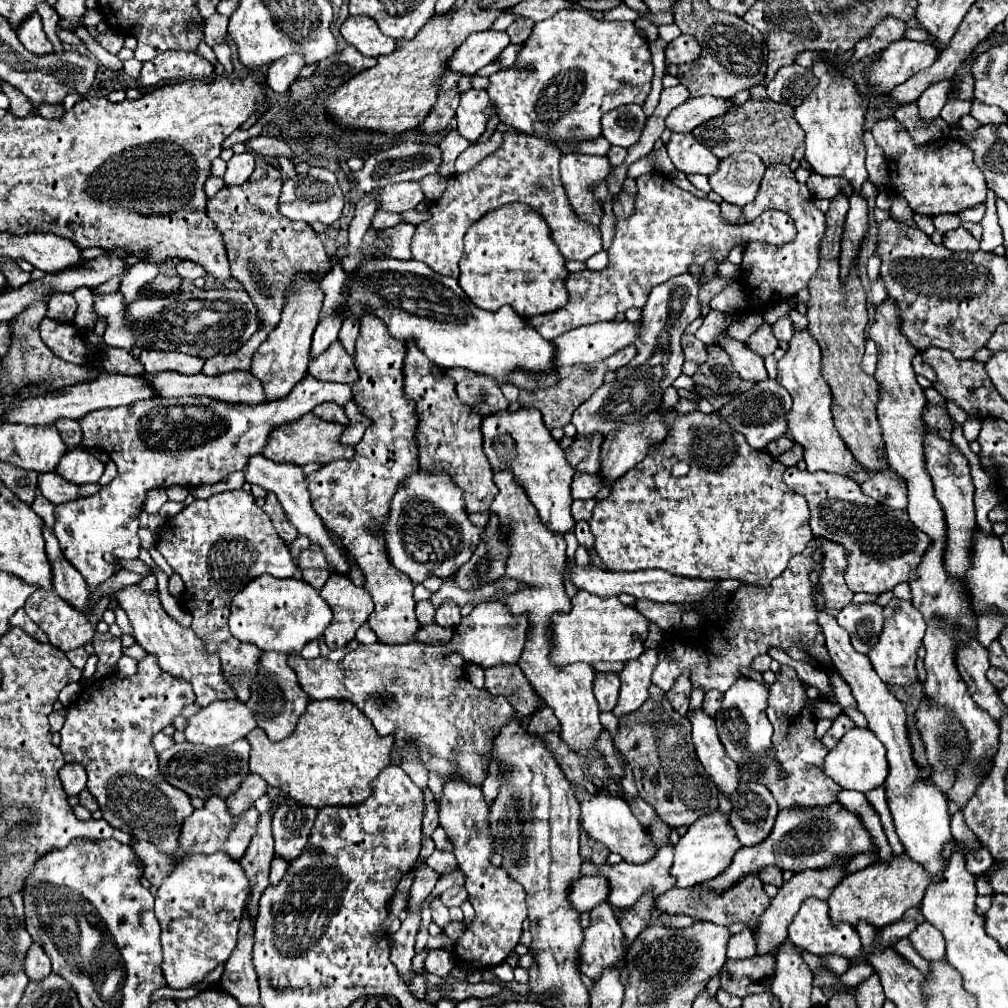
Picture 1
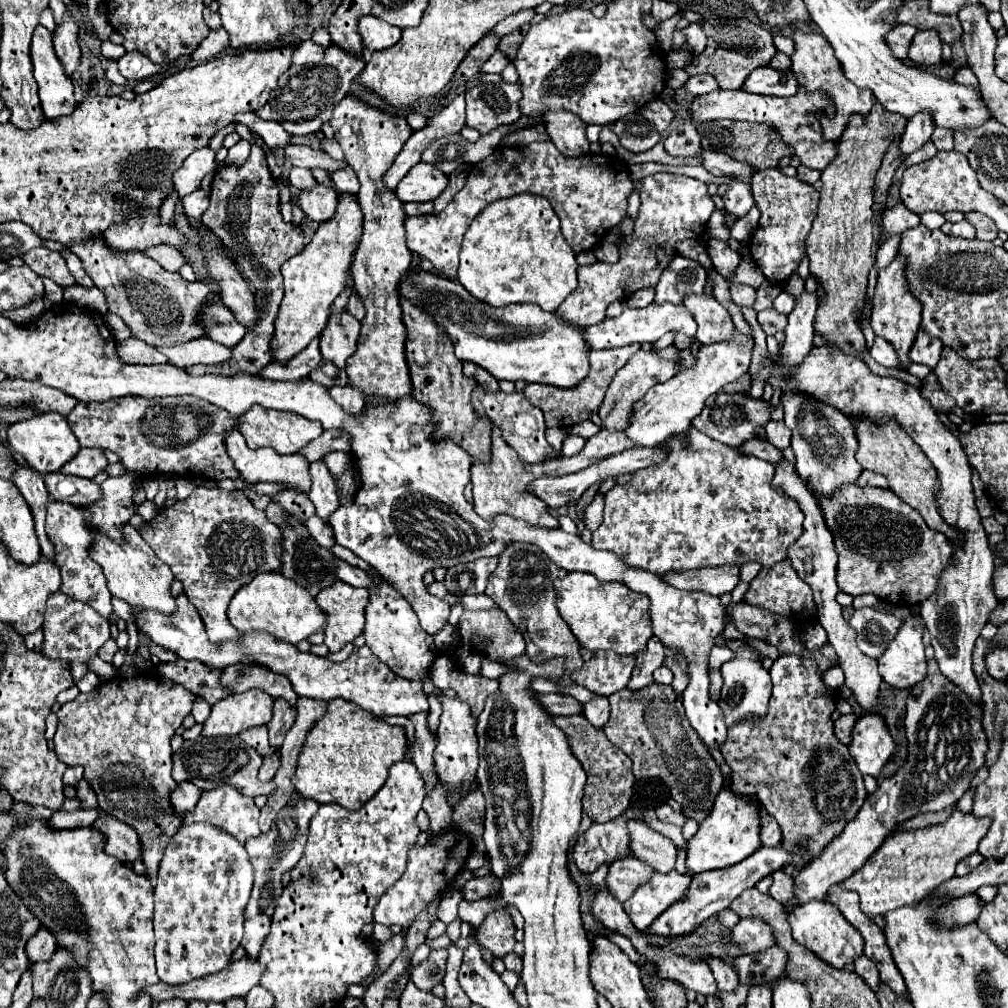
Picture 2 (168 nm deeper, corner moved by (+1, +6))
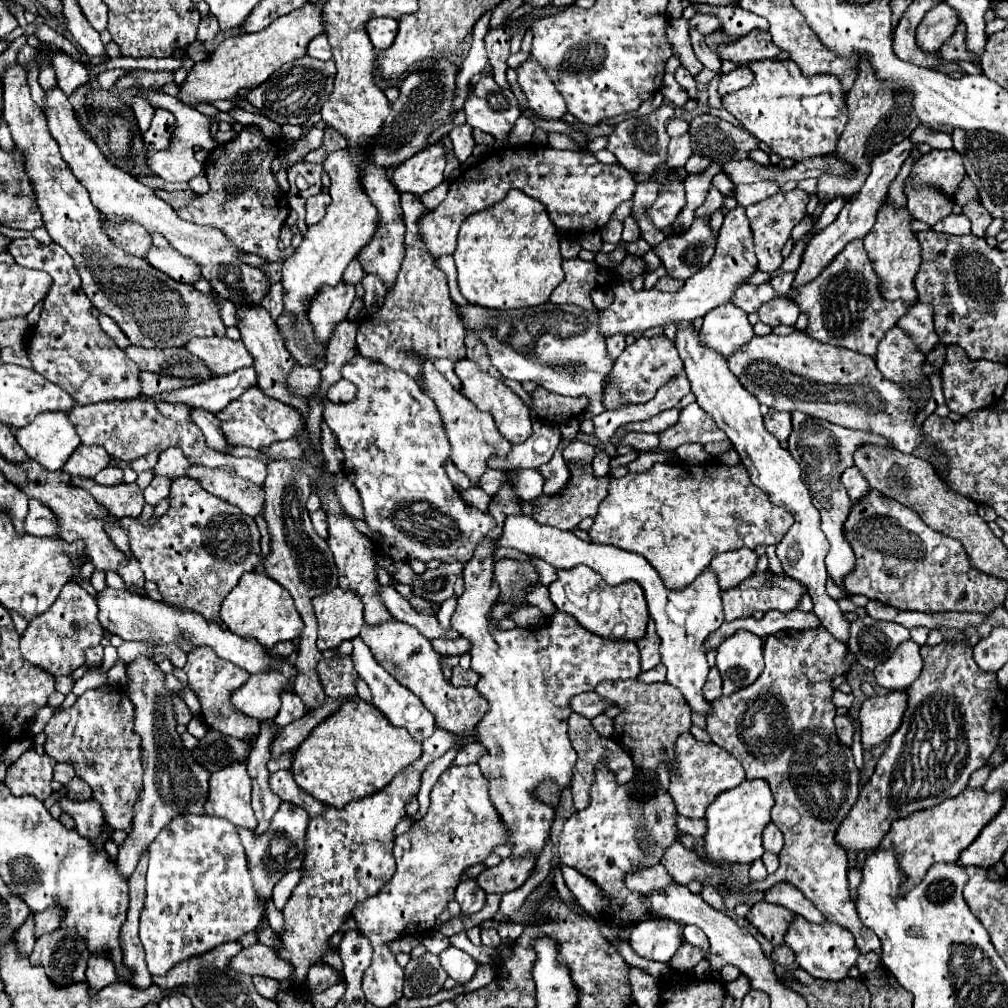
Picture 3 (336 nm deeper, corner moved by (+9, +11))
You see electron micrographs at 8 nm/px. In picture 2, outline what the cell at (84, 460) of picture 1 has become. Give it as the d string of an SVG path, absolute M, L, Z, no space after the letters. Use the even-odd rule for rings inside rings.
M81 449L71 463L63 465L65 475L77 475L77 477L87 477L93 479L95 475L99 475L103 469L107 467L107 457L101 449Z

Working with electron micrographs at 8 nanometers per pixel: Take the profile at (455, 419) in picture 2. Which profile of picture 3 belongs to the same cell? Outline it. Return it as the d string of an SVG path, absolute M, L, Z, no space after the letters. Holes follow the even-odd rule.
M401 194L405 232L405 260L401 264L395 286L387 292L379 312L365 320L357 332L357 348L361 356L383 362L387 368L407 372L413 380L423 380L423 356L457 388L461 382L455 376L455 362L465 358L465 330L455 304L449 298L447 278L435 266L435 258L423 246L417 220L427 212L417 196Z

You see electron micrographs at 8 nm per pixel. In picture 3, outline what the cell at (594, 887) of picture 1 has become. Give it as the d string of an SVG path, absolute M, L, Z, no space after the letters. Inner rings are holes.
M655 864L651 868L627 872L623 882L625 882L627 890L631 890L631 892L649 894L653 890L663 890L671 882L671 876L665 872L665 868L661 864Z

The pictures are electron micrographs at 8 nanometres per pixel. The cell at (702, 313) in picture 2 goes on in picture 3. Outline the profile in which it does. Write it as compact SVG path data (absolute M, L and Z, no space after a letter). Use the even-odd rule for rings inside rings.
M669 276L659 278L659 282L655 284L655 288L657 290L663 290L663 292L679 292L681 286L683 286L681 280L675 280L675 278L669 278Z

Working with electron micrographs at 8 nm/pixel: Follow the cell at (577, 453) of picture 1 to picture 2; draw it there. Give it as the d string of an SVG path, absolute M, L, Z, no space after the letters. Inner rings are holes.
M639 349L635 353L635 357L631 357L617 373L615 377L611 379L611 385L605 393L605 399L601 403L601 409L599 409L599 417L603 419L605 423L605 429L625 429L625 425L629 425L631 421L631 415L633 415L633 405L643 399L643 395L655 387L657 383L663 383L667 379L671 379L677 371L679 371L681 363L679 361L671 361L671 359L663 359L659 357L655 351L643 351ZM619 425L619 427L615 427Z

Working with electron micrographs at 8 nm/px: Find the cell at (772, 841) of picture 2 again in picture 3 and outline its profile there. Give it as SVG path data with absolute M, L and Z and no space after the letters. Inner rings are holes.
M767 824L767 828L763 830L763 848L773 854L779 854L779 850L783 848L783 836L775 824Z

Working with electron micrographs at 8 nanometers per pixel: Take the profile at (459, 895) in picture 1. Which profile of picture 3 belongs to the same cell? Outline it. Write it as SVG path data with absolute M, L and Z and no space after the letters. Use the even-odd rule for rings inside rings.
M527 856L523 860L503 860L501 864L493 868L485 868L475 880L479 880L479 888L483 888L487 894L503 894L509 890L519 888L533 872L535 858Z

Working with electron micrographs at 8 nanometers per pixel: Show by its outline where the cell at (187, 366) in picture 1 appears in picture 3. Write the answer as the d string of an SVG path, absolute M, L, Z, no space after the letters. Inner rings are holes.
M211 336L211 338L195 338L191 344L185 344L189 352L199 356L207 368L215 374L227 374L243 366L251 366L253 358L245 350L241 340L229 340L227 336Z

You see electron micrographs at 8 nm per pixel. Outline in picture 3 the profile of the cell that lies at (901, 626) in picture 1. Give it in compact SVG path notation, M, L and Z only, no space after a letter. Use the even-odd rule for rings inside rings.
M905 640L883 664L879 664L879 668L873 670L873 674L879 686L895 692L911 686L913 680L921 674L921 668L923 660L919 654L919 644Z

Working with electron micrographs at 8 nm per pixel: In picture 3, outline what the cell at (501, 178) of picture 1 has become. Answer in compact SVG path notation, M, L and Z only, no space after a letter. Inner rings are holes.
M543 144L493 148L491 156L483 156L483 160L477 160L449 184L447 198L435 210L419 218L419 232L431 256L441 258L453 254L461 222L469 214L503 200L511 188L543 202L557 230L577 236L603 228L611 220L615 208L633 196L635 180L621 164L601 164L587 150L555 150Z

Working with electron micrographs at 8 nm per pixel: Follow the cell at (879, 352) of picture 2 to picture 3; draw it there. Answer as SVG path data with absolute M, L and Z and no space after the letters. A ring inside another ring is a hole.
M895 326L883 336L875 354L875 362L887 380L903 386L905 394L913 398L909 386L919 384L919 380L923 378L921 364L925 362L925 356L917 350L917 346L905 336L901 328Z

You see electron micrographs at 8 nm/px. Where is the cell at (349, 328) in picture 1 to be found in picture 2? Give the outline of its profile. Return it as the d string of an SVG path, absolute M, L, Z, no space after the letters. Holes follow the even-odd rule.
M351 283L351 297L349 297L349 303L347 303L347 309L349 309L349 313L353 313L359 321L361 319L365 319L365 307L361 305L363 301L359 299L359 295L357 295L357 289L355 289L355 285Z

